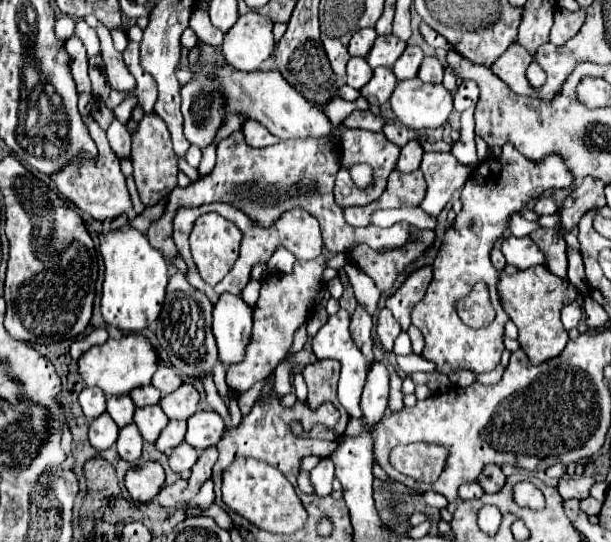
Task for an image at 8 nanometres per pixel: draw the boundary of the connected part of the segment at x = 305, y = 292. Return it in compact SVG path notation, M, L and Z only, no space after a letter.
M320 254L318 258L308 260L308 262L296 260L294 270L290 274L270 274L262 280L260 298L254 306L252 340L248 344L244 362L228 368L228 376L226 376L228 386L236 388L242 394L248 388L252 388L254 382L260 382L266 376L270 376L272 370L276 368L276 364L286 358L286 354L292 346L292 340L294 340L294 332L300 326L304 326L306 320L316 310L314 298L324 288L322 274L326 270L326 262L328 262L328 258L324 254Z

